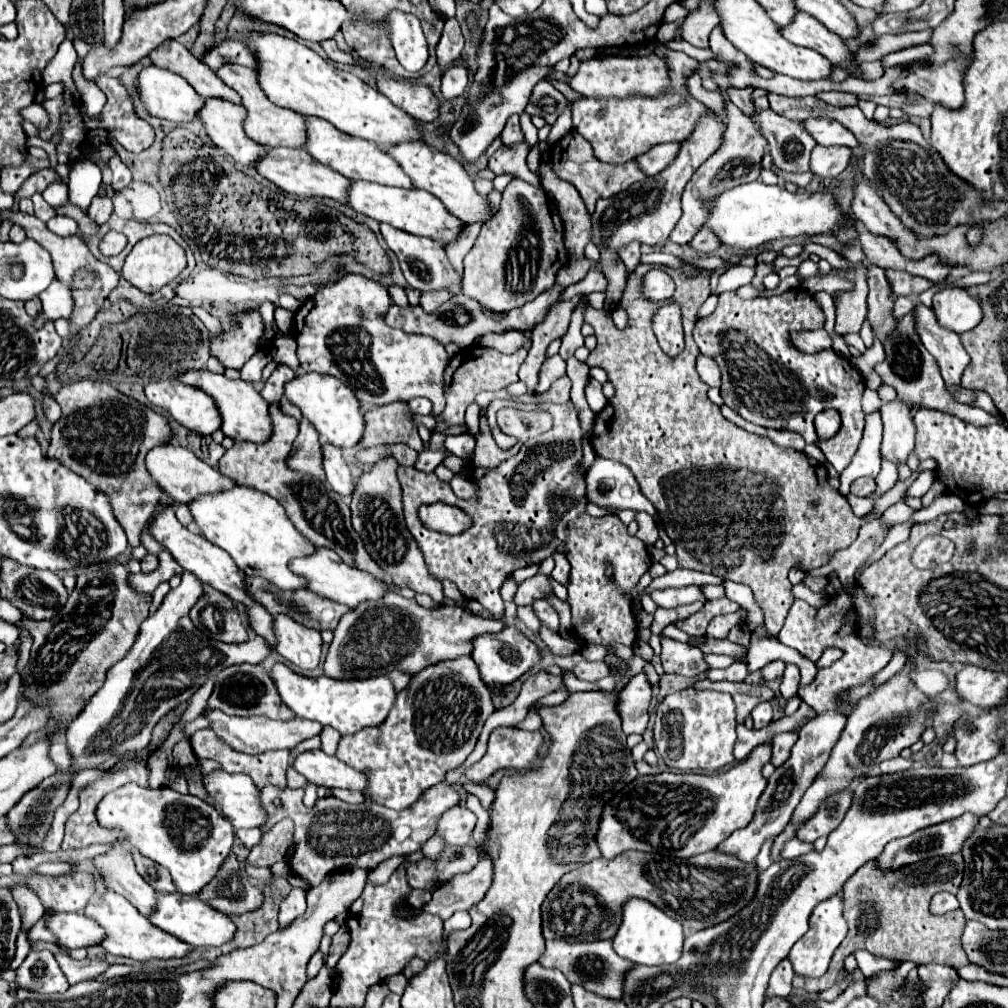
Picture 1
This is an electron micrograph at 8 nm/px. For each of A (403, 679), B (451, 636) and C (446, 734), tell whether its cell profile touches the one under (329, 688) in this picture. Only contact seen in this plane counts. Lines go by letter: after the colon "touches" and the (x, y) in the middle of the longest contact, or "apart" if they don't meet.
A: touches (392, 682)
B: touches (354, 678)
C: touches (375, 725)

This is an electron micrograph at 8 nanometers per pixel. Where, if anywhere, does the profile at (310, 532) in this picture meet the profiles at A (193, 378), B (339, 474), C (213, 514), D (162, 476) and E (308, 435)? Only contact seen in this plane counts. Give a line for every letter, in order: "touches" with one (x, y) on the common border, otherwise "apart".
A: touches (270, 435)
B: touches (333, 489)
C: touches (283, 509)
D: touches (227, 475)
E: touches (296, 469)

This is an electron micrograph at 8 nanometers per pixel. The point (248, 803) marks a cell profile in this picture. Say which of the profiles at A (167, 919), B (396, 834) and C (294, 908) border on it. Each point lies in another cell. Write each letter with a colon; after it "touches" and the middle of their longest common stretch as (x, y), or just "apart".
A: apart
B: touches (261, 802)
C: apart

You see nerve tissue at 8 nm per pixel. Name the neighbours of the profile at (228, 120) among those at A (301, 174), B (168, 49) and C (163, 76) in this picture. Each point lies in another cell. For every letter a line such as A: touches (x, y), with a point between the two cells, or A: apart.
A: touches (263, 158)
B: touches (223, 100)
C: touches (201, 108)

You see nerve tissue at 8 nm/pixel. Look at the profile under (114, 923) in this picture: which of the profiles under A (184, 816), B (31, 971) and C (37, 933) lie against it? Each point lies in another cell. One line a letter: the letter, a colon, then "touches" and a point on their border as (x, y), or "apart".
A: apart
B: apart
C: apart

